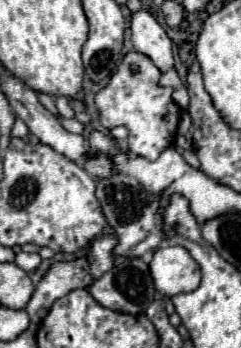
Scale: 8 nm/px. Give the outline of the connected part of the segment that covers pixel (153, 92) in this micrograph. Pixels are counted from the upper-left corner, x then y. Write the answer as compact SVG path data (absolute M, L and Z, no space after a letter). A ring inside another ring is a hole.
M130 52L122 58L108 86L96 94L96 106L104 128L112 130L114 126L126 126L130 132L126 138L128 148L134 154L142 154L144 158L154 160L176 140L180 106L172 100L172 90L158 84L160 70L156 66L142 66L142 58L150 64L150 60L138 52ZM132 66L138 68L136 74L132 72Z

